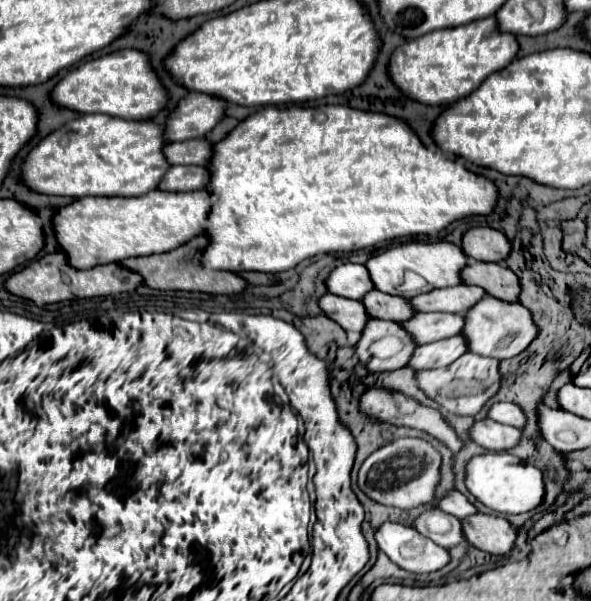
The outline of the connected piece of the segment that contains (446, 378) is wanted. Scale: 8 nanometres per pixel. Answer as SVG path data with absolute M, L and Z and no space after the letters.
M465 352L449 366L417 370L415 382L417 382L417 388L421 392L425 392L427 398L435 400L447 414L475 416L501 386L501 376L499 376L497 364L499 362L495 358L481 358L477 354Z

